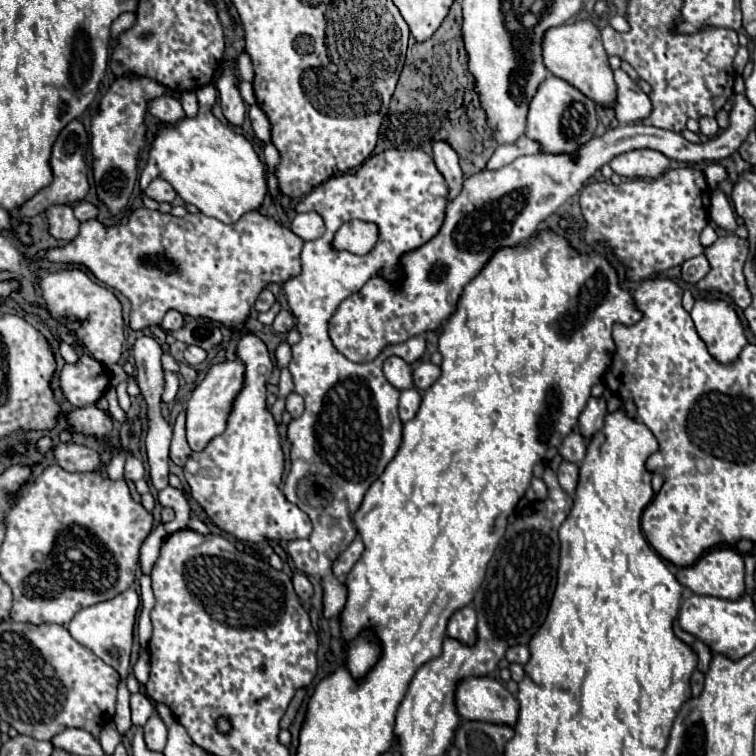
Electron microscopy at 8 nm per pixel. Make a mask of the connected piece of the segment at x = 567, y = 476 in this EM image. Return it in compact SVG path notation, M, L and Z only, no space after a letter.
M563 461L561 467L559 467L559 483L565 489L565 493L573 495L577 481L579 481L579 467L569 463L569 461Z

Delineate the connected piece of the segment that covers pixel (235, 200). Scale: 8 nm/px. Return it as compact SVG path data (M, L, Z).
M205 85L197 91L199 115L183 119L175 127L163 127L149 151L147 165L141 173L139 187L145 191L155 179L167 179L185 203L195 205L203 215L215 217L221 223L235 223L245 213L257 211L267 195L265 167L255 153L251 141L247 141L233 127L223 125L211 113L217 99L213 85Z

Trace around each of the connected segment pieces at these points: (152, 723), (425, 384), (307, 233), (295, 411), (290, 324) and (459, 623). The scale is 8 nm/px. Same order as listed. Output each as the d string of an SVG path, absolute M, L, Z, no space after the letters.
M153 715L147 723L145 723L145 743L151 751L163 751L165 747L165 741L167 741L167 727L165 723Z
M423 361L413 371L415 387L421 389L421 391L425 391L425 389L429 389L437 381L439 375L441 375L441 367L439 365L433 365L431 361Z
M313 211L311 213L299 213L291 223L291 231L295 235L299 235L303 241L309 241L309 239L317 239L325 233L325 223Z
M291 391L285 399L285 409L293 415L293 417L299 417L303 413L303 397L295 391Z
M279 311L277 317L275 317L275 321L273 321L273 329L279 331L279 333L287 333L287 331L291 331L293 327L295 327L293 315L291 315L289 311Z
M467 605L453 613L447 625L447 637L457 639L463 645L475 645L477 641L477 615L473 605Z

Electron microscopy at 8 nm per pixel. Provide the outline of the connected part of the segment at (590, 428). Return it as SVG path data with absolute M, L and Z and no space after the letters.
M605 389L605 397L601 399L589 399L587 407L579 415L579 433L583 435L585 441L589 441L605 423L605 413L607 413L607 397L611 393Z

